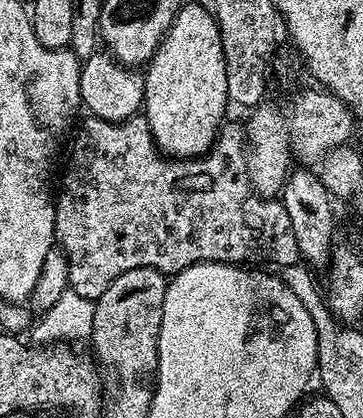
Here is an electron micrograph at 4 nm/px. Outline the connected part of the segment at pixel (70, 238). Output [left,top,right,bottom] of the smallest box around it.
[55,114,301,300]

